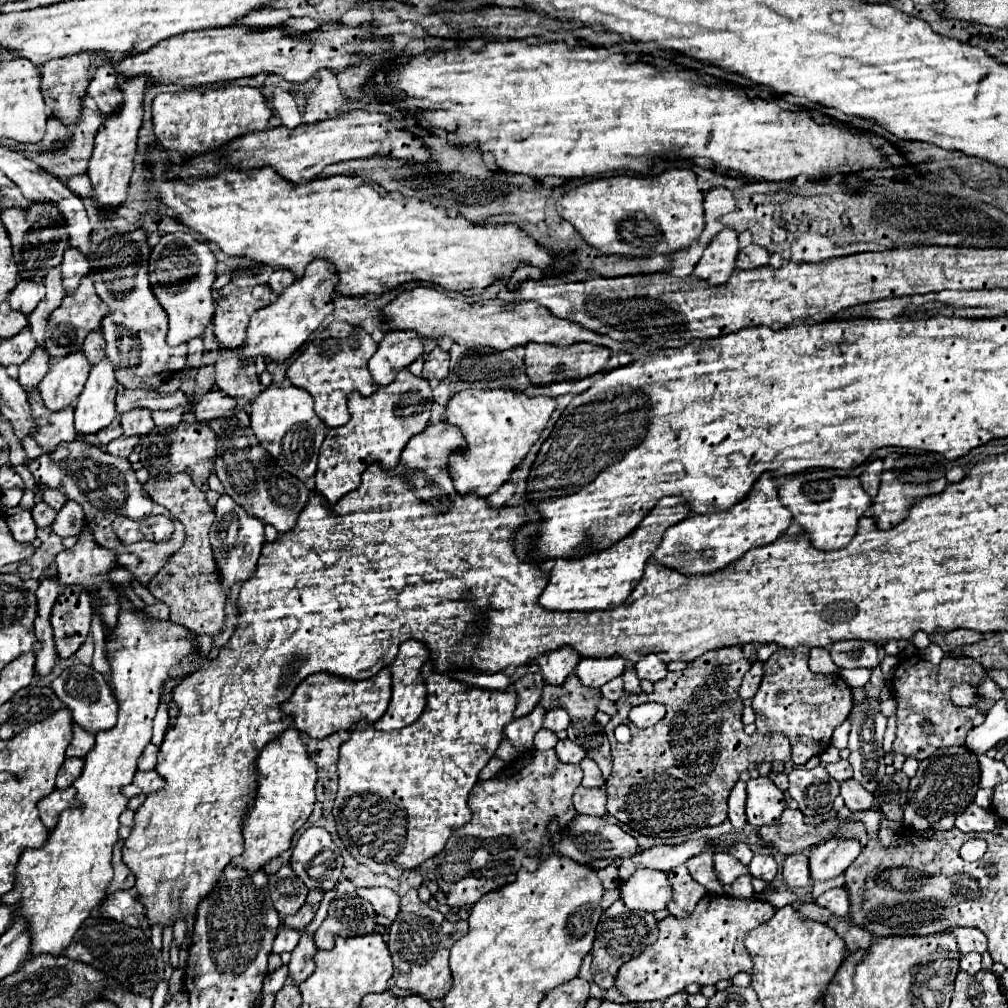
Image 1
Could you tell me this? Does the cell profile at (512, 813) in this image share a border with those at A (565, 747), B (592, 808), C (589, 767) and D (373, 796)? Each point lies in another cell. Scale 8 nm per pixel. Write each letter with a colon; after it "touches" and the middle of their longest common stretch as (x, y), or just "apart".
A: touches (560, 760)
B: touches (572, 800)
C: touches (582, 773)
D: touches (460, 826)

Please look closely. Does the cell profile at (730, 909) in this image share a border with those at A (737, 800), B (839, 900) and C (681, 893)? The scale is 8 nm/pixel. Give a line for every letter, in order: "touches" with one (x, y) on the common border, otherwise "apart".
A: apart
B: apart
C: touches (691, 913)

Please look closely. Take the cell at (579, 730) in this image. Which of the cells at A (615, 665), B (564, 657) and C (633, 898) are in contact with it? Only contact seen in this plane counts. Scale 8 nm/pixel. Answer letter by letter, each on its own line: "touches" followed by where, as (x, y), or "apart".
A: touches (584, 684)
B: touches (559, 684)
C: apart

